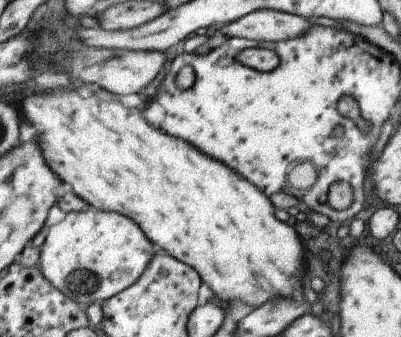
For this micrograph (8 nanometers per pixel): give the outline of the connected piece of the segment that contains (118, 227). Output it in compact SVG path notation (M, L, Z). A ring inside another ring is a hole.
M105 211L67 212L63 220L47 228L43 243L38 247L37 267L41 275L69 299L86 307L95 301L103 302L108 297L129 287L144 272L151 252L151 243L145 239L141 229L117 213Z

